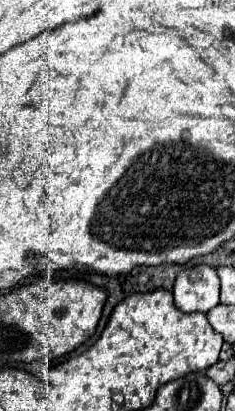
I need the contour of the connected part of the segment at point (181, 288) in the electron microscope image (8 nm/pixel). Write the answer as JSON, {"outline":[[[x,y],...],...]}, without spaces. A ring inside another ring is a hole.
{"outline":[[[207,264],[185,268],[177,274],[173,294],[181,312],[209,312],[219,304],[219,276]]]}

